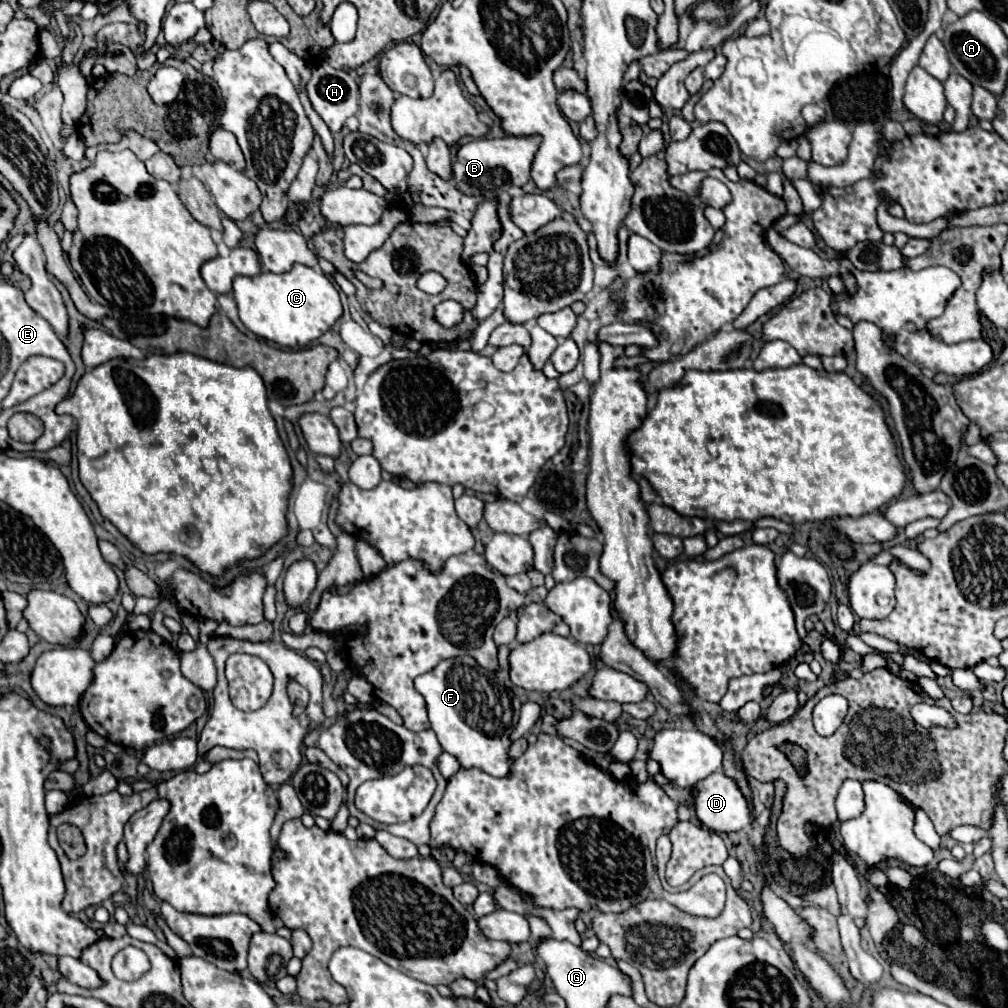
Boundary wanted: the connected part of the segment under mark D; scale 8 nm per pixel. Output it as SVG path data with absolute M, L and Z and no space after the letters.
M716 771L700 781L700 787L694 791L694 811L698 821L716 833L740 831L752 823L752 811L748 809L744 795L736 789L736 783L730 777L724 777L722 771Z

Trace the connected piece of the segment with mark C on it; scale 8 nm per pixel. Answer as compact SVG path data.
M300 263L286 273L262 271L254 277L238 275L234 279L232 291L242 323L254 335L274 341L282 347L304 347L326 333L342 315L342 303L330 279L320 269Z

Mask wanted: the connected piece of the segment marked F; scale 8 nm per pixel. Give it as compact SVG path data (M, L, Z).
M462 655L462 657L446 659L436 669L416 677L414 687L426 699L432 729L438 735L438 741L440 741L444 751L452 753L460 761L462 767L480 767L494 777L504 777L508 773L508 767L510 767L510 757L508 757L510 733L514 731L514 727L520 719L520 705L522 703L514 695L514 691L506 683L500 681L500 673L480 667L474 661L474 657L470 657L470 655Z

